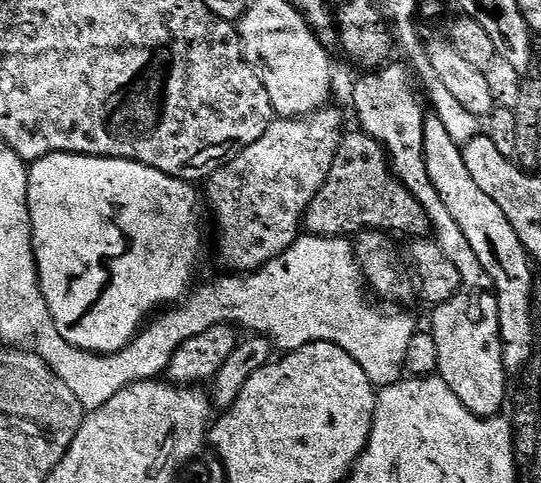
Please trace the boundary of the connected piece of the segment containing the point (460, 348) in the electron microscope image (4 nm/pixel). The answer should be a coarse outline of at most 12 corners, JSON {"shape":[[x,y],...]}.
{"shape":[[411,70],[363,74],[357,126],[420,201],[460,289],[433,308],[436,375],[473,415],[505,405],[498,298],[432,185]]}

